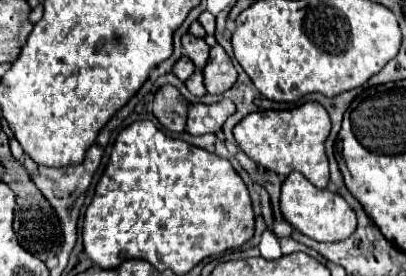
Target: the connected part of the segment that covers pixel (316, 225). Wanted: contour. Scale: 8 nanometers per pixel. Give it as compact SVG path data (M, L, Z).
M292 172L286 178L282 186L282 194L280 194L280 210L282 210L284 220L292 228L300 230L302 234L318 242L340 242L356 230L356 214L348 206L348 202L344 202L340 194L312 186L300 172Z

